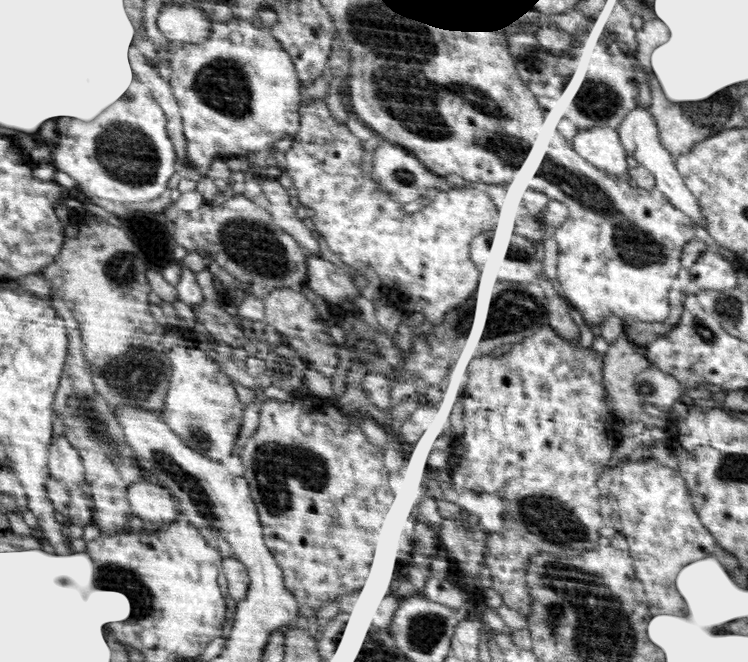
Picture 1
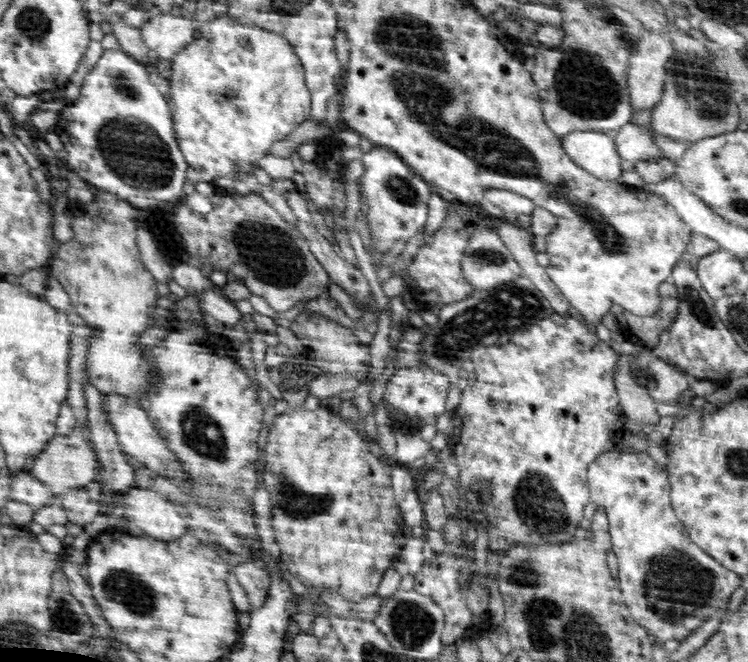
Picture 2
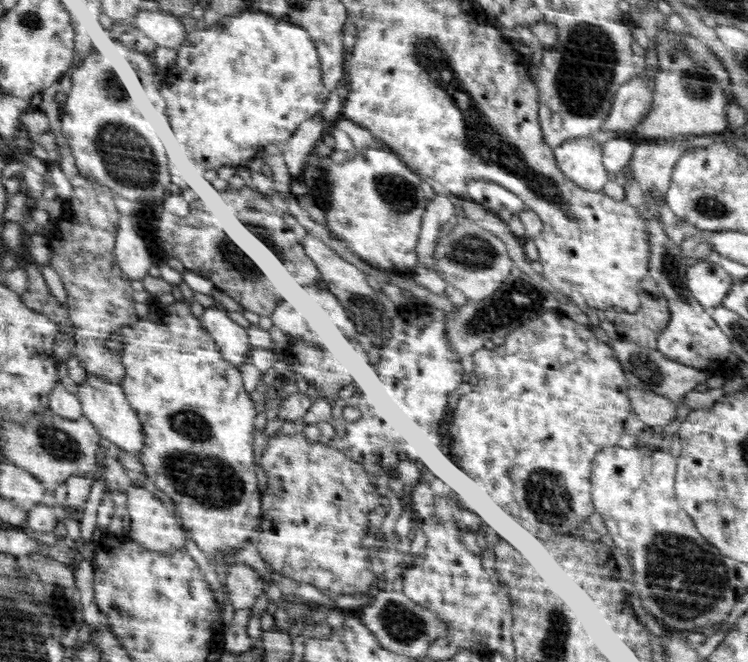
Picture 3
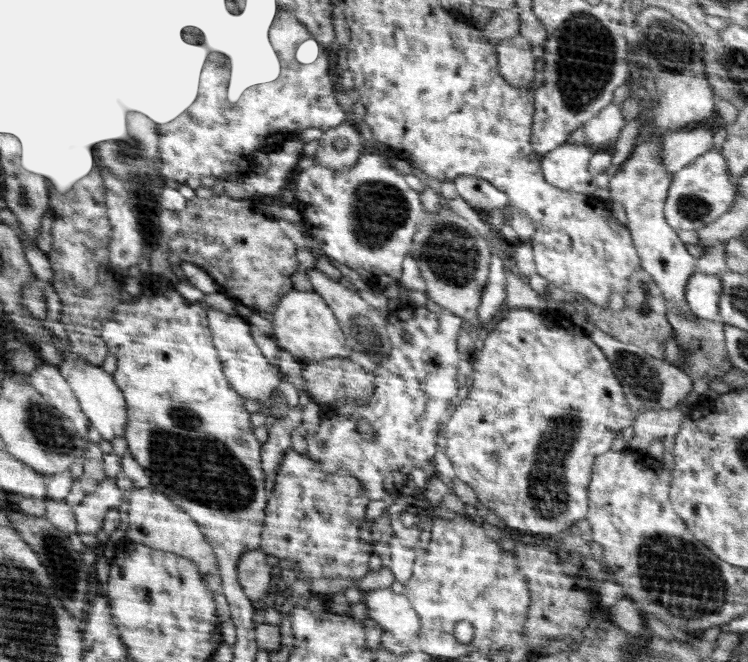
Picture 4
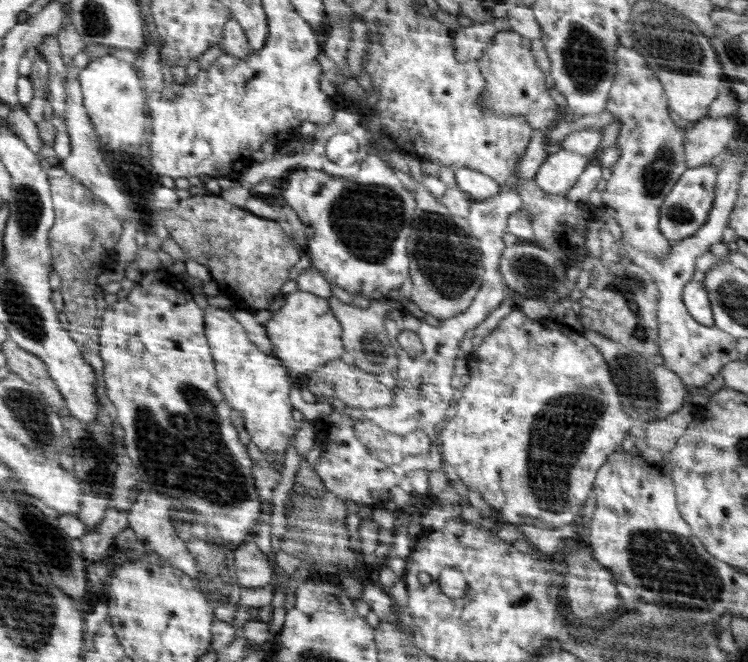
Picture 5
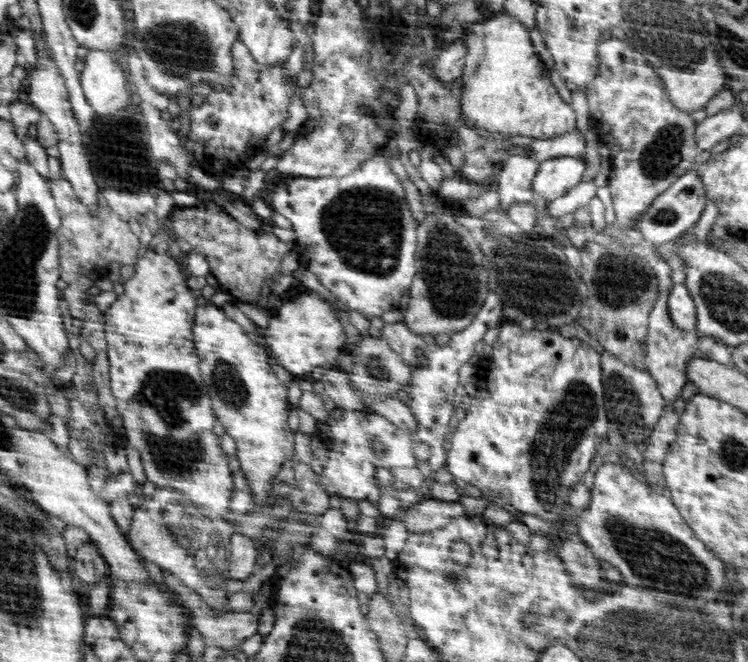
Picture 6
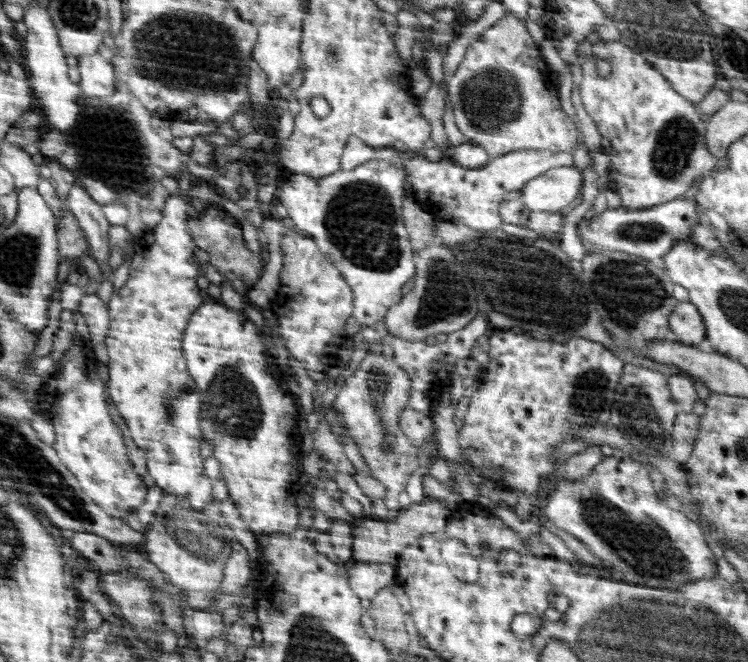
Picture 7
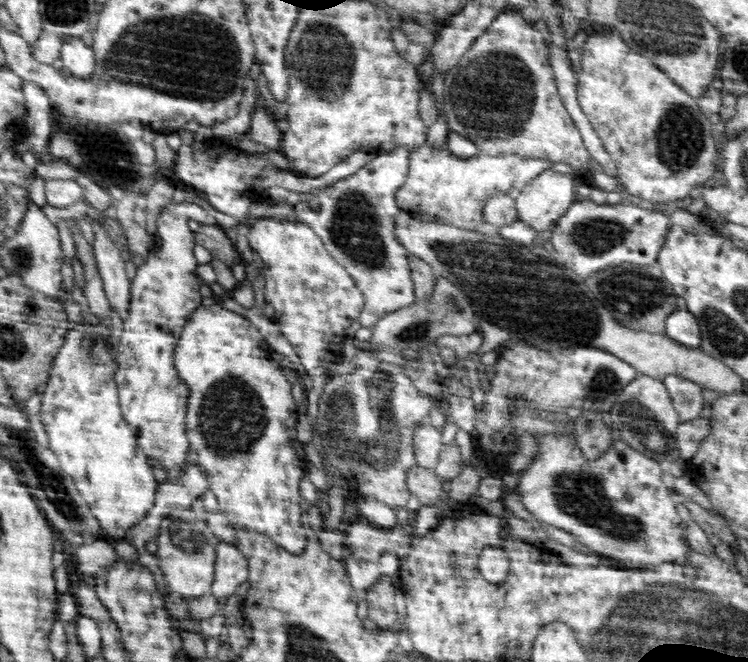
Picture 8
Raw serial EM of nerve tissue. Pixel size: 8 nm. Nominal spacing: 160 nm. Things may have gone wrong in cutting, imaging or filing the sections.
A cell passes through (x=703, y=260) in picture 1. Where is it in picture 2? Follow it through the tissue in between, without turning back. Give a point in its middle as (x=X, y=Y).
(x=722, y=275)

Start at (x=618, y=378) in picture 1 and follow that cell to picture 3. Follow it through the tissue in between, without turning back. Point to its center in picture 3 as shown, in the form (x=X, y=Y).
(x=656, y=411)

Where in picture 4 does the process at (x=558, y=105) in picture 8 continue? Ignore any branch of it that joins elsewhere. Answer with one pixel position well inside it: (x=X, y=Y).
(x=515, y=62)

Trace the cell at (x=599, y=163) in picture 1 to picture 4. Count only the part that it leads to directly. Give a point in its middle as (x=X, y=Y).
(x=567, y=167)

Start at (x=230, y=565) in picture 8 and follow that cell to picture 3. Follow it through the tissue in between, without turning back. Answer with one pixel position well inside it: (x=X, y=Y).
(x=243, y=583)

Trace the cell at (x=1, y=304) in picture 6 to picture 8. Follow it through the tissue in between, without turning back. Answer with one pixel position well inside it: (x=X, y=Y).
(x=35, y=255)

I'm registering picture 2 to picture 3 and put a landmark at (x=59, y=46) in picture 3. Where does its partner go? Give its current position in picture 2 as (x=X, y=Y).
(x=65, y=50)

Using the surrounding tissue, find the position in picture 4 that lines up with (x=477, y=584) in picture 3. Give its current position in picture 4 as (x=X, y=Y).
(x=484, y=579)

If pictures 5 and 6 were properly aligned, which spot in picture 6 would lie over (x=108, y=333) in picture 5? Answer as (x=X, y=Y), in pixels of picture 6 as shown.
(x=110, y=328)

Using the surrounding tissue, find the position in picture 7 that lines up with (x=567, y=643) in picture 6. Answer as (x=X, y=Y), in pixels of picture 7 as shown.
(x=565, y=645)

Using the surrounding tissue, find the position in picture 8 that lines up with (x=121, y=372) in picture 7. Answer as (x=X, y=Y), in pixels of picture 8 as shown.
(x=124, y=372)

